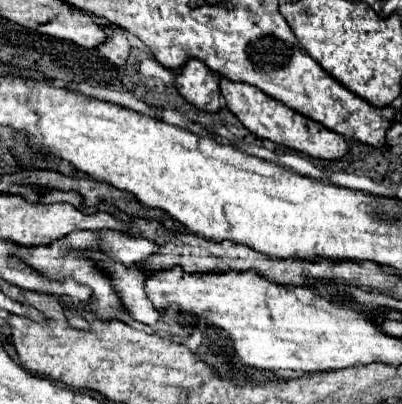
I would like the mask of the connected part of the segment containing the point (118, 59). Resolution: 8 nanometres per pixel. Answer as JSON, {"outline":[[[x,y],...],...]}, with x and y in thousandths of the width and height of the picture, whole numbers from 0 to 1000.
{"outline":[[[266,59],[266,69],[261,69],[261,79],[271,84],[271,94],[266,94],[261,109],[241,114],[241,124],[246,124],[266,149],[276,149],[286,163],[306,163],[306,158],[316,153],[316,144],[321,144],[321,124],[326,124],[311,79],[306,79],[301,69],[271,64],[271,59]]]}

